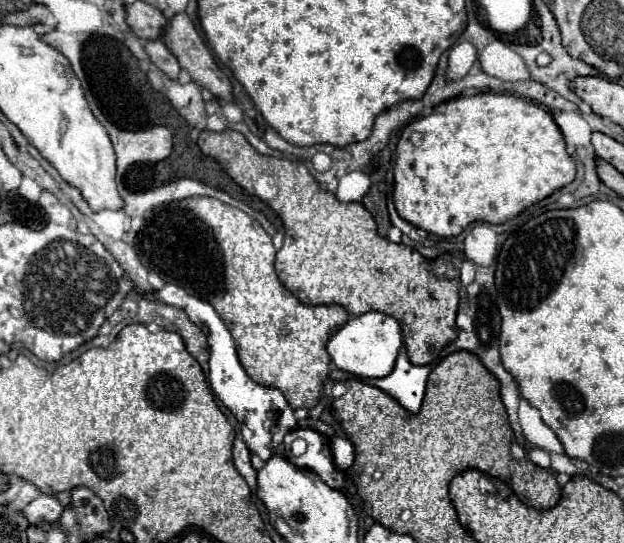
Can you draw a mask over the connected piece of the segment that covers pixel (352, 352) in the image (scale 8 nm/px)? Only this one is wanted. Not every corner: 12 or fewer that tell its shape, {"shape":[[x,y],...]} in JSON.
{"shape":[[351,316],[327,342],[339,370],[383,378],[401,348],[399,322]]}

